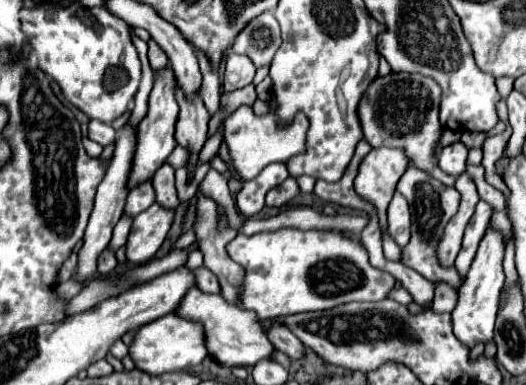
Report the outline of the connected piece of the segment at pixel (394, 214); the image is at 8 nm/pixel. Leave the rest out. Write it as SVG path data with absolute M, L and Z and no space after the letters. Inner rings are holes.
M395 191L391 205L387 209L387 217L389 217L389 235L395 239L395 243L399 247L405 247L409 241L409 205L405 201L405 197L401 197L401 193Z

